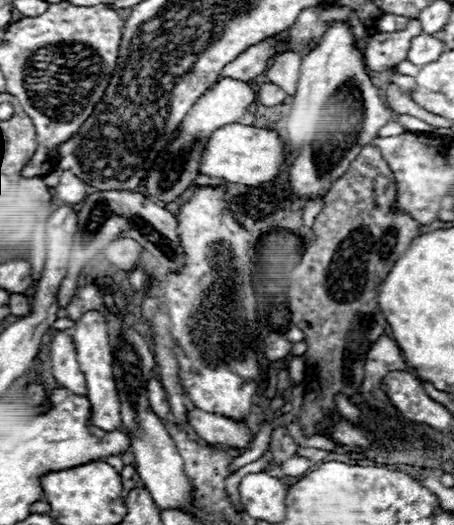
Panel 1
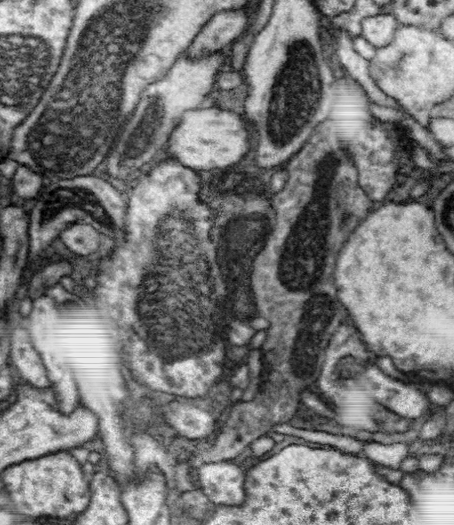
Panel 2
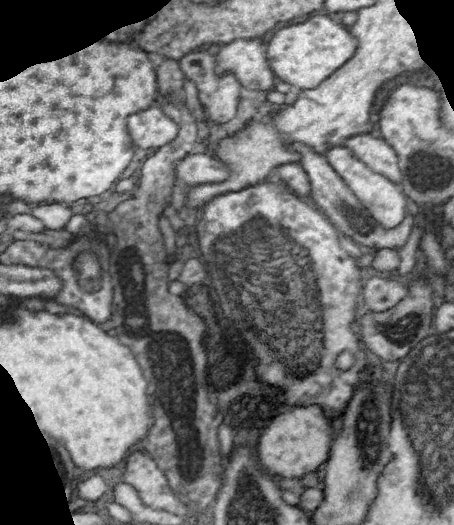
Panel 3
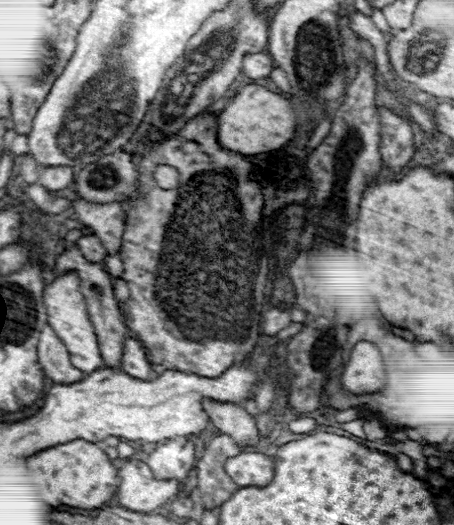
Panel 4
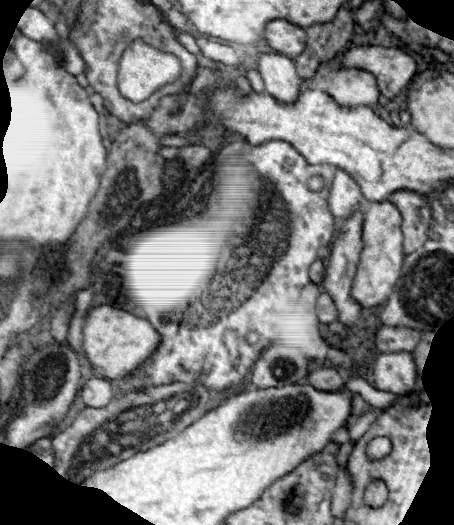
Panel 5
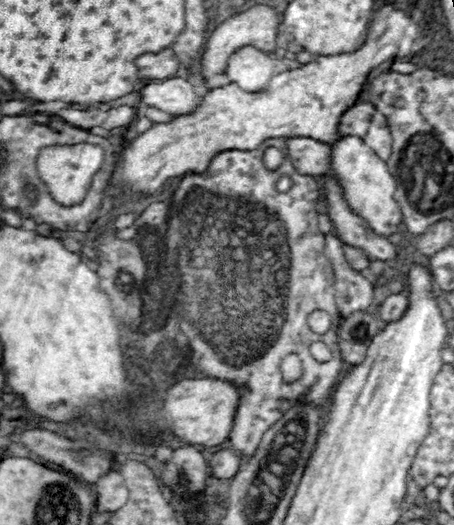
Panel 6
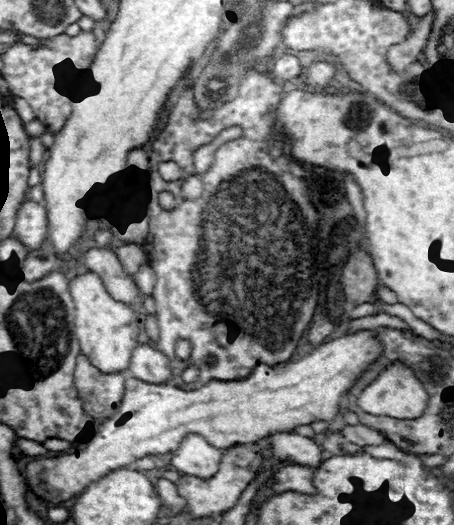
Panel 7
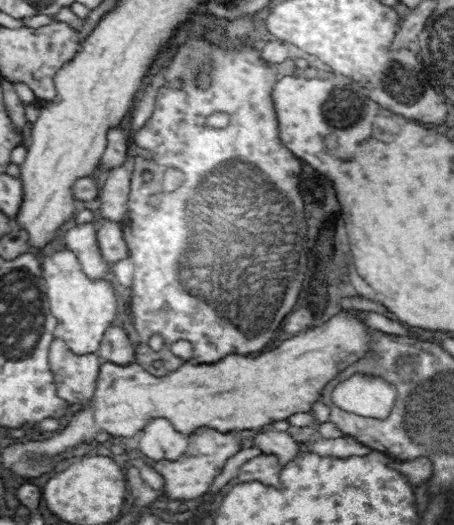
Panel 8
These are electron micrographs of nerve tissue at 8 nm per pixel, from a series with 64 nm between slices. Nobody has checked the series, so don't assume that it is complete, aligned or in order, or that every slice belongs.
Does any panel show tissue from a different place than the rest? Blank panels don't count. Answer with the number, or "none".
none

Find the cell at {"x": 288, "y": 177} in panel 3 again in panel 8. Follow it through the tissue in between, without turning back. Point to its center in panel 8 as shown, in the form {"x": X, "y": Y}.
{"x": 116, "y": 347}

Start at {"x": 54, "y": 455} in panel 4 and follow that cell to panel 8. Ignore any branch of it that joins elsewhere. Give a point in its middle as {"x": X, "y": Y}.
{"x": 92, "y": 493}

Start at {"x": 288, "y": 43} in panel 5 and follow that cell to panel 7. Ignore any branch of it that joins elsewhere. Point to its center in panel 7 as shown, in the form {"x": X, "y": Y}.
{"x": 299, "y": 478}

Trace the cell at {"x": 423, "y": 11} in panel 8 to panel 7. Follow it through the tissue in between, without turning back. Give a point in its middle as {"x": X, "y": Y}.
{"x": 401, "y": 56}

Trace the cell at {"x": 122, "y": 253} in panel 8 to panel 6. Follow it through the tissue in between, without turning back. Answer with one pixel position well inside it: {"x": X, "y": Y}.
{"x": 354, "y": 259}

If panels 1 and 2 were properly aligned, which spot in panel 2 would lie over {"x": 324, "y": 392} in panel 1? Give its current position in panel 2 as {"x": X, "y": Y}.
{"x": 282, "y": 375}

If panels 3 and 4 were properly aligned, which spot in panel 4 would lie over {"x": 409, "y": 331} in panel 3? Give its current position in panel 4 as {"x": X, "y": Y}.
{"x": 96, "y": 177}

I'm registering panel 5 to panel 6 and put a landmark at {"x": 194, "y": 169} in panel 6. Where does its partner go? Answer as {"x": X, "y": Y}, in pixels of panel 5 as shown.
{"x": 247, "y": 141}

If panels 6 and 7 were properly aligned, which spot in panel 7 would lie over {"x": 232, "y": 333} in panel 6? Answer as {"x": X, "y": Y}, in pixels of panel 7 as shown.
{"x": 255, "y": 202}

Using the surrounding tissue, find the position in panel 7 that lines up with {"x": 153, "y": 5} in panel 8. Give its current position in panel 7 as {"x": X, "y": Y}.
{"x": 166, "y": 20}

